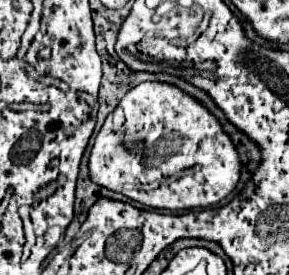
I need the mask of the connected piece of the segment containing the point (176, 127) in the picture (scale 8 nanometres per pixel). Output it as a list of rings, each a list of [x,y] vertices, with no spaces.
[[[143,82],[121,98],[101,126],[89,156],[89,176],[97,186],[165,210],[217,204],[235,190],[239,174],[237,150],[215,116],[179,88],[161,82]]]

